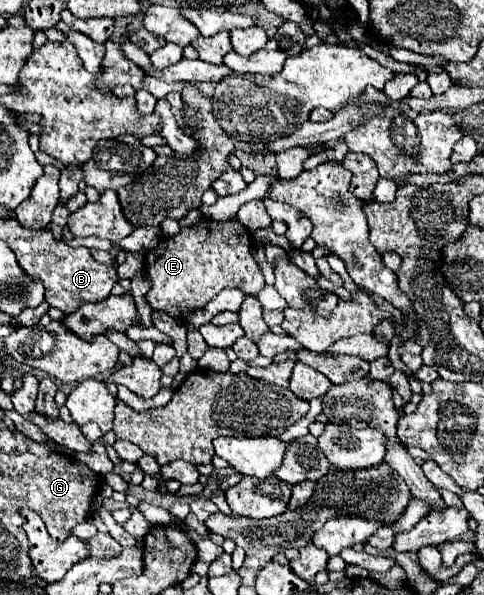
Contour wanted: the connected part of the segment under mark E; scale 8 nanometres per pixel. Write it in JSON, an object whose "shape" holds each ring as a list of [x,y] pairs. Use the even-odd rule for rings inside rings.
{"shape":[[[203,218],[195,226],[181,228],[179,234],[163,238],[157,248],[145,254],[145,272],[151,280],[151,290],[145,294],[145,300],[157,312],[165,312],[177,320],[187,320],[189,314],[205,308],[205,304],[211,302],[223,288],[237,288],[249,296],[255,296],[263,290],[265,280],[251,250],[253,250],[253,236],[247,230],[247,226],[241,224],[237,218],[231,218],[227,222]]]}

